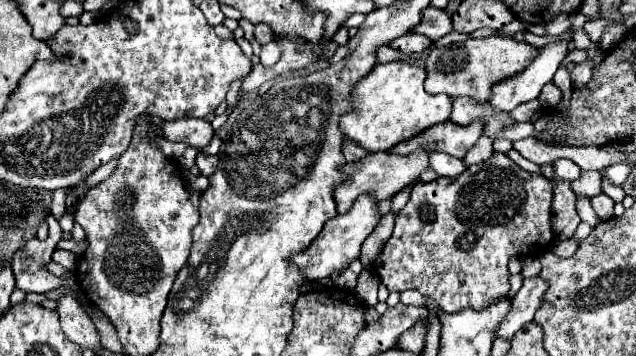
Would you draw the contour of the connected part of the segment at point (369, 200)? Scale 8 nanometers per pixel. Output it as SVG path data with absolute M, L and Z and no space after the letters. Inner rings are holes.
M362 194L356 198L356 202L346 214L338 214L332 220L328 220L322 232L310 242L310 246L300 254L292 254L290 262L294 262L304 274L304 278L310 282L328 278L334 272L342 272L348 268L352 260L360 256L360 246L376 228L376 224L378 224L378 202L370 194Z

